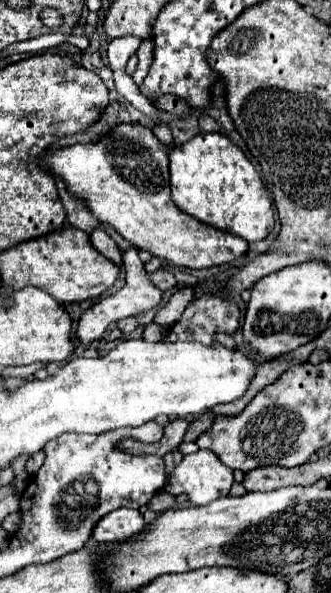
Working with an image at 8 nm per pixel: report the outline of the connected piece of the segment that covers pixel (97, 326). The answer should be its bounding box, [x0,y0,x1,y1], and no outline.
[78,246,162,344]

